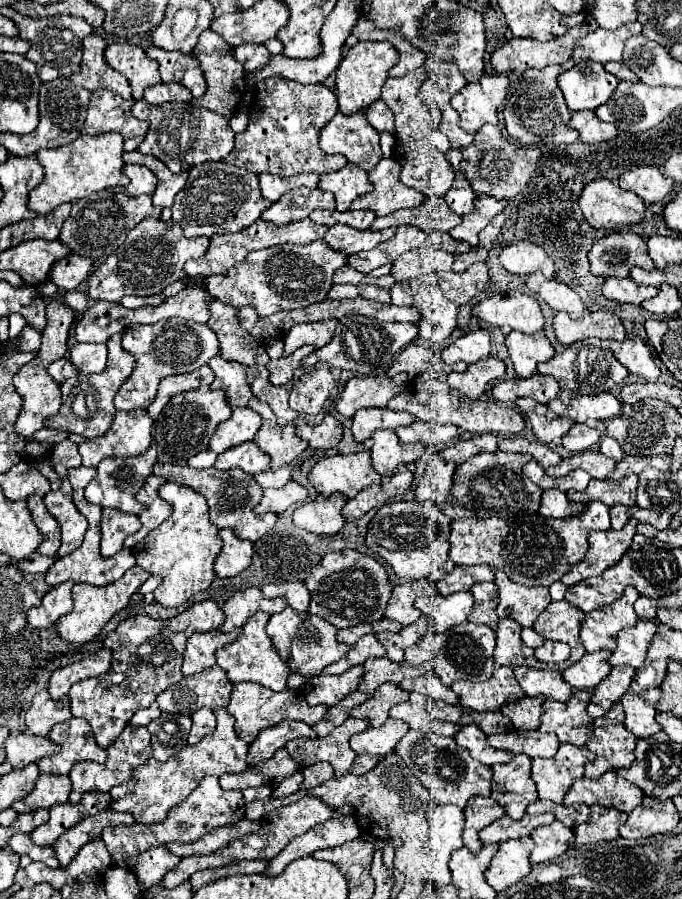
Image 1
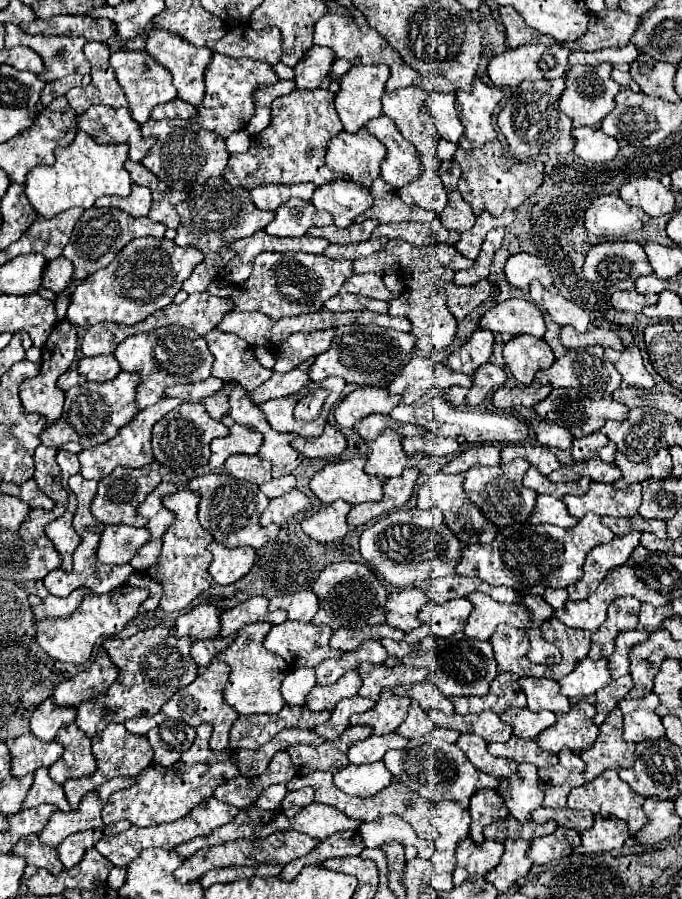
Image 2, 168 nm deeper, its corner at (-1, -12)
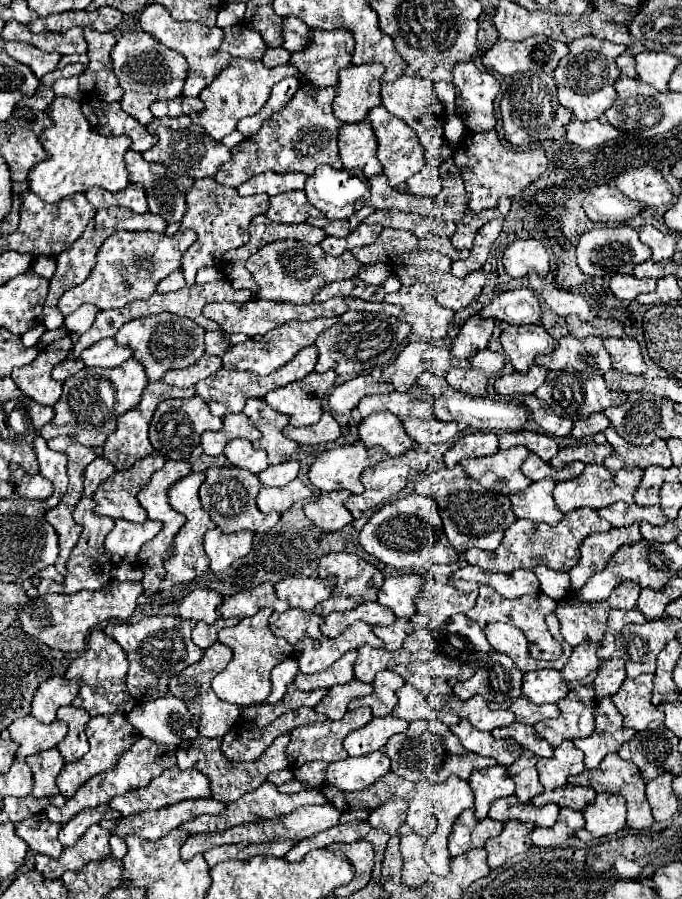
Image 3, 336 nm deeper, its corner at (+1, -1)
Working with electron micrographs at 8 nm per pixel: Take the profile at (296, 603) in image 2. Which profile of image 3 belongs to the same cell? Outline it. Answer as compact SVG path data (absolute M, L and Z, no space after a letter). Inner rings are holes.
M291 577L275 585L279 599L287 601L291 607L303 611L313 611L321 601L325 601L335 587L335 579L313 579L313 577Z

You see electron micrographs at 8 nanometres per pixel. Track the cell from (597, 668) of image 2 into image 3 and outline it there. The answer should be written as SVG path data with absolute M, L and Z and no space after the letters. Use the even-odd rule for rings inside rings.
M599 643L577 645L569 657L569 663L561 669L561 677L565 681L581 681L589 675L595 675L601 665L601 659L597 657L597 649Z

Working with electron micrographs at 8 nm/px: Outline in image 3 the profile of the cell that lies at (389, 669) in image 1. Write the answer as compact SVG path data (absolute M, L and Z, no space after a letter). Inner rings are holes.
M361 647L357 653L359 655L355 661L355 677L363 683L373 683L375 675L393 663L393 653L383 647L381 649Z

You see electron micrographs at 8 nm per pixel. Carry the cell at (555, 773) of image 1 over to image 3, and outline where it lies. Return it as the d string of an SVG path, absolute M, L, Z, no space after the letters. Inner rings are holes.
M563 741L559 747L555 747L553 757L537 761L539 779L541 779L543 787L549 791L565 787L567 777L579 775L583 769L585 769L583 767L583 755L571 741Z

